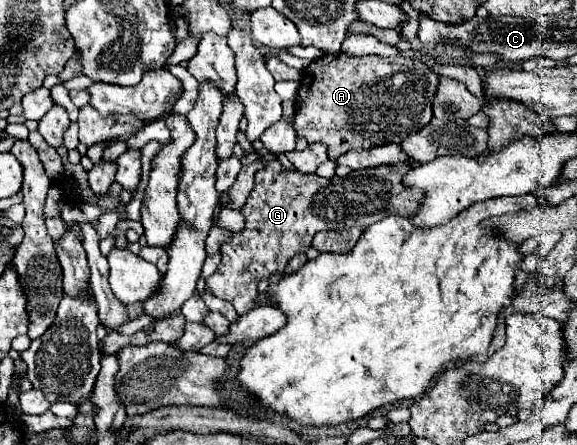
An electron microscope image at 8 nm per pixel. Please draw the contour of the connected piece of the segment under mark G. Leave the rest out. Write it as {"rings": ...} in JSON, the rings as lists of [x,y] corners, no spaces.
{"rings":[[[268,160],[266,166],[256,172],[256,186],[242,208],[246,224],[220,246],[222,262],[218,270],[206,278],[206,288],[214,296],[230,302],[238,316],[246,314],[254,308],[256,288],[264,272],[284,272],[294,254],[302,254],[310,248],[316,232],[350,226],[368,228],[384,216],[412,214],[414,206],[418,206],[418,194],[410,194],[402,186],[402,174],[408,170],[412,170],[412,164],[378,166],[350,172],[346,178],[334,176],[326,180],[316,174],[288,172],[278,160]]]}

